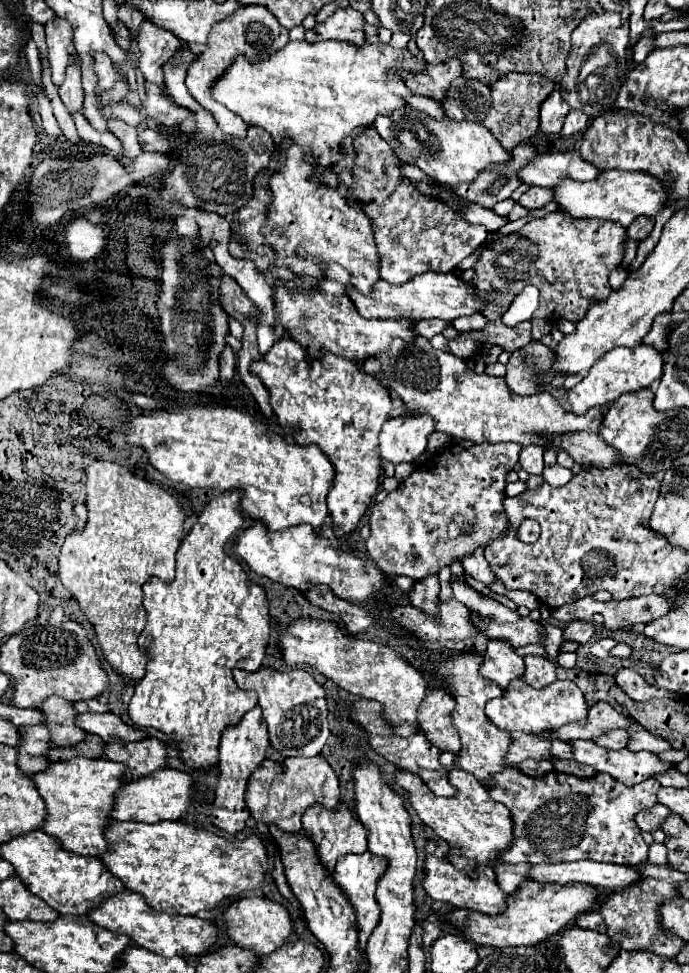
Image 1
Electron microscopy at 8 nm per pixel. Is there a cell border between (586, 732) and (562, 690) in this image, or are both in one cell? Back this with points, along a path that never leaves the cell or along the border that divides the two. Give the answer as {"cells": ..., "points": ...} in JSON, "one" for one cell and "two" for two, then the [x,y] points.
{"cells":"two","points":[[542,735],[549,732],[554,732],[555,730],[560,730],[563,726],[566,726],[570,723],[586,723],[588,719],[589,706]]}

